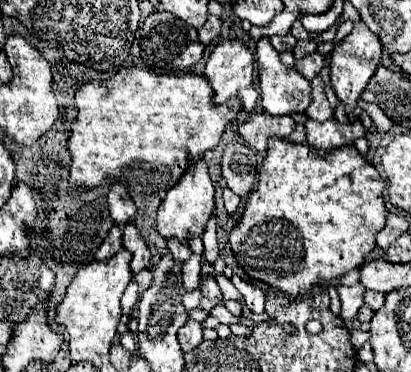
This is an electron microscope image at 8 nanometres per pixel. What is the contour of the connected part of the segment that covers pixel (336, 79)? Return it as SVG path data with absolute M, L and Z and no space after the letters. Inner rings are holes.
M363 21L355 23L353 31L333 49L333 53L331 53L331 85L333 85L333 91L339 97L339 101L345 105L345 113L351 113L357 107L361 91L373 77L379 61L381 61L379 37L375 33L371 33Z

